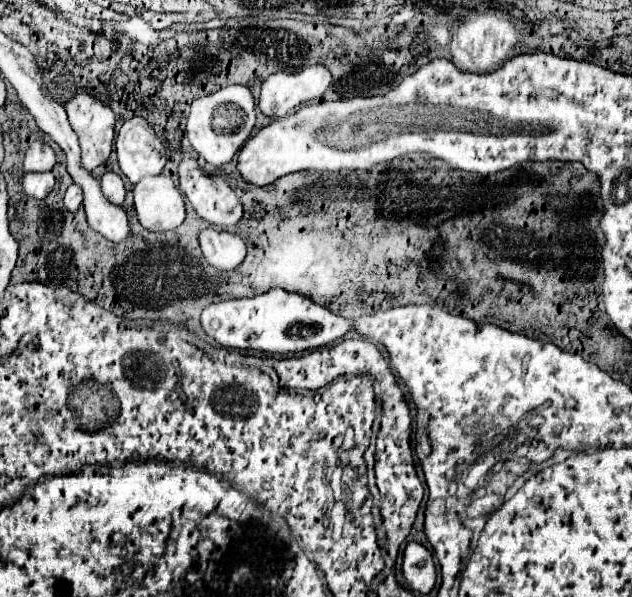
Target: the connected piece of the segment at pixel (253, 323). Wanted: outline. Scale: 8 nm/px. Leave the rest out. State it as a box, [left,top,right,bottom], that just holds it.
[201,288,349,354]

